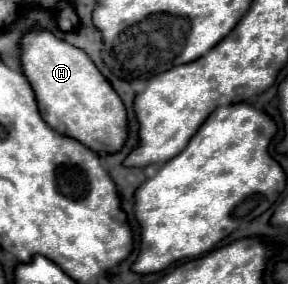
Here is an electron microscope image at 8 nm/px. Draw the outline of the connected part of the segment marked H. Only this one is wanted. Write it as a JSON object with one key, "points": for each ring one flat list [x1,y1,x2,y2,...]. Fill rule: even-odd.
{"points":[[45,30,29,32,23,36,21,64,23,74,35,92,43,120,55,132,79,140,93,152,121,152,129,136,125,104,83,50,55,38]]}

